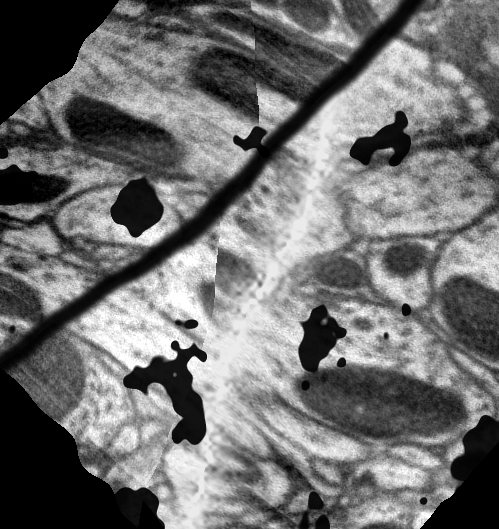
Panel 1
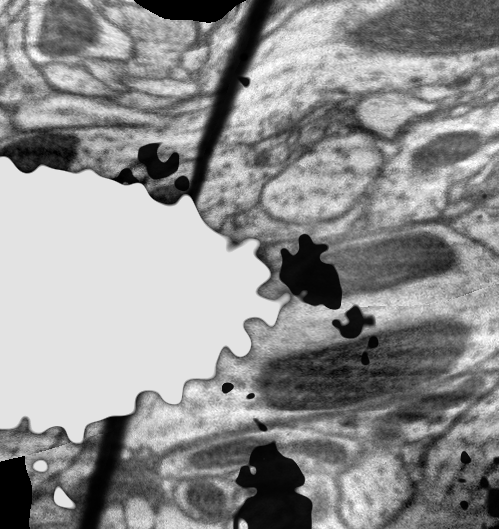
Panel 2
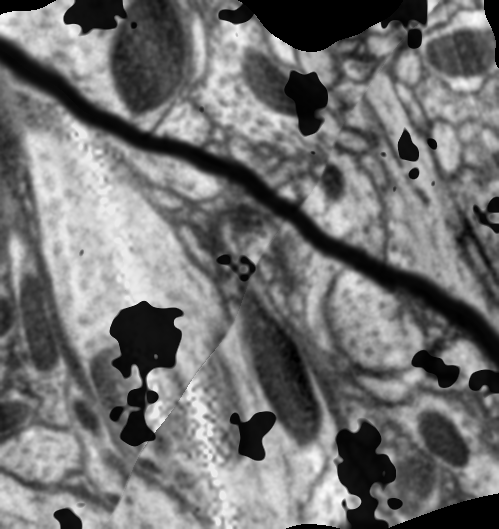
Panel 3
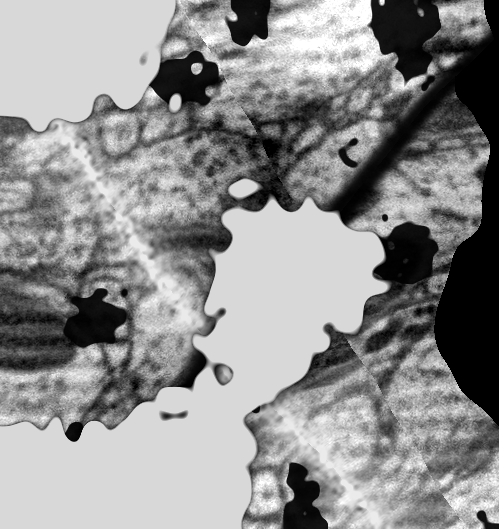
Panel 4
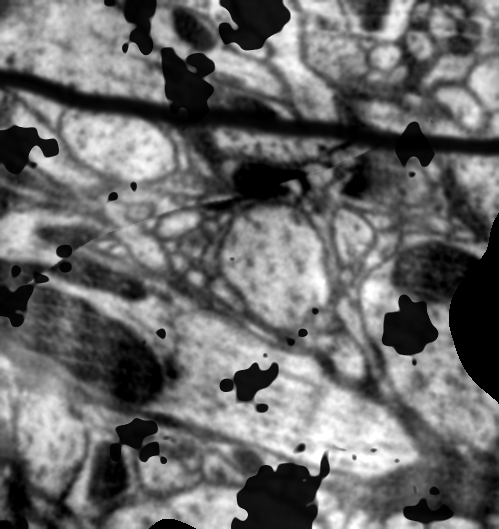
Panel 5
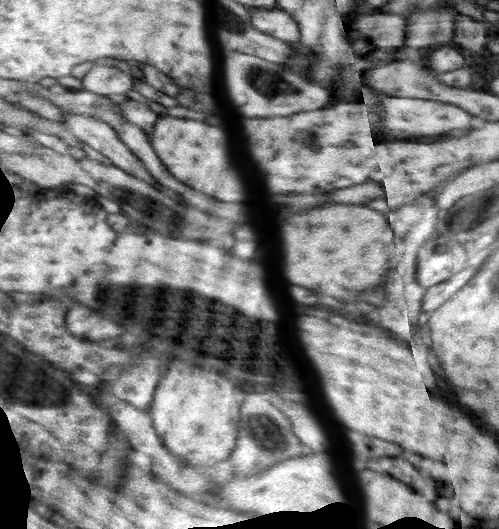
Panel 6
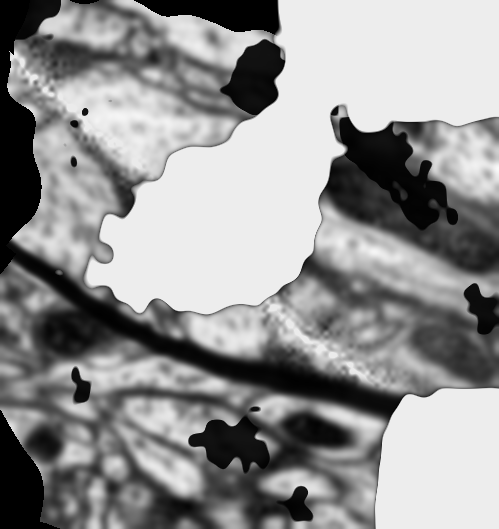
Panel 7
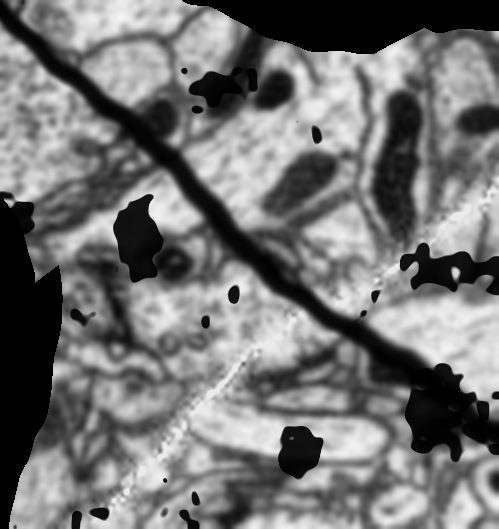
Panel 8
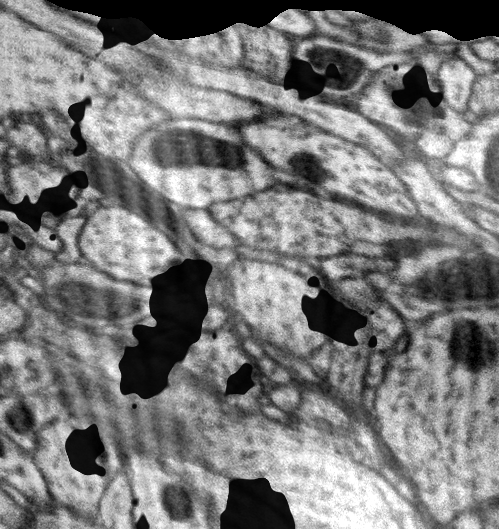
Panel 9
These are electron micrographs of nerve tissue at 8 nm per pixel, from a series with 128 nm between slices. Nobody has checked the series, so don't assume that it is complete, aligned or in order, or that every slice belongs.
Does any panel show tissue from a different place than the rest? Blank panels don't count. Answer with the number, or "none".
8

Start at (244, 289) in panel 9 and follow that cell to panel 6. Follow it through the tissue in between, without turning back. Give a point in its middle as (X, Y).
(336, 250)

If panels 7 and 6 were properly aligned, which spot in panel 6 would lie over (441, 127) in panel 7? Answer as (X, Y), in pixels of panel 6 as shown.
(221, 423)

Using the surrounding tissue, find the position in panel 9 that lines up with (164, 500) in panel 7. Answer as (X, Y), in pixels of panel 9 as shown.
(367, 110)

